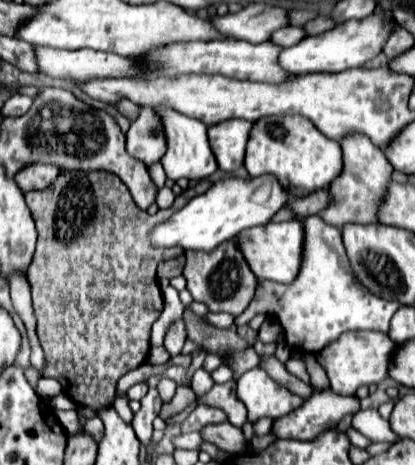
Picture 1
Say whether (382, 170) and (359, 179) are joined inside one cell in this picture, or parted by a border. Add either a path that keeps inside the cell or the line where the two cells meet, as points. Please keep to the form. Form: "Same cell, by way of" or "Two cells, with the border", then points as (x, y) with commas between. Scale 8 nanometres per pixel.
Same cell, by way of (371, 172)

